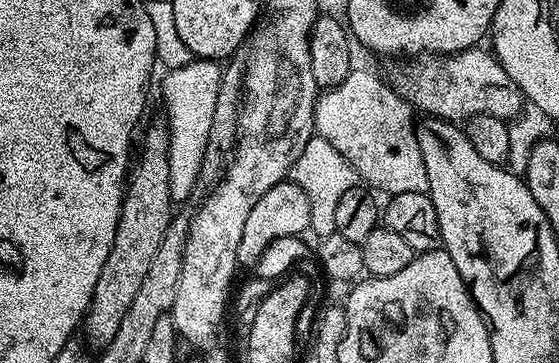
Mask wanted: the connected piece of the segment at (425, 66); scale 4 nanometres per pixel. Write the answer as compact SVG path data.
M477 45L455 53L424 53L419 57L409 58L404 61L408 63L393 69L390 86L417 112L424 111L420 113L428 117L447 119L449 123L460 125L473 119L475 115L489 115L505 121L515 120L525 106L525 97L515 81L506 73L506 69L502 69L502 65L491 50L484 48L483 51L482 48L483 46Z

